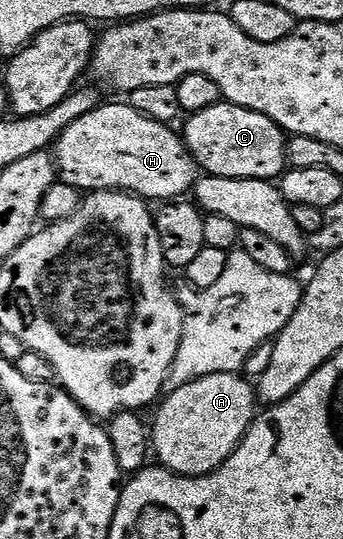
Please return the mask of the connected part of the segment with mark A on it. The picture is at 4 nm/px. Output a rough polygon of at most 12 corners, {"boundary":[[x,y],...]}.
{"boundary":[[239,372],[158,403],[158,465],[196,478],[233,456],[256,416]]}

